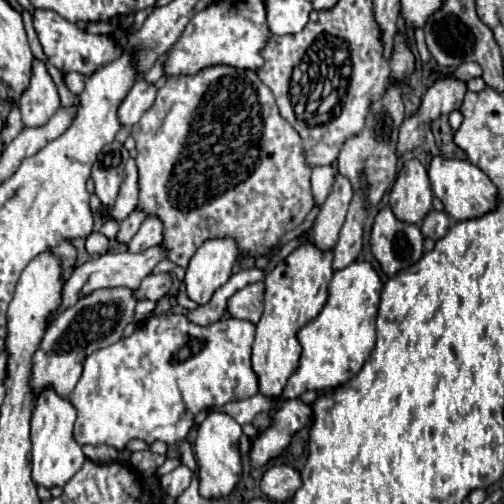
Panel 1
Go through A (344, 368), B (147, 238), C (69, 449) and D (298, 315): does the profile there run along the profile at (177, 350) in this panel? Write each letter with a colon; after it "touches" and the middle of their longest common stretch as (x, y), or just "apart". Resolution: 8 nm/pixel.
A: touches (238, 399)
B: apart
C: touches (74, 422)
D: touches (251, 359)

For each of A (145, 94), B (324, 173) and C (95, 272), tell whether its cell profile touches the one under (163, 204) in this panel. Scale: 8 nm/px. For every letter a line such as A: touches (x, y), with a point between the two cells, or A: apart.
A: touches (147, 109)
B: touches (310, 187)
C: touches (164, 250)

